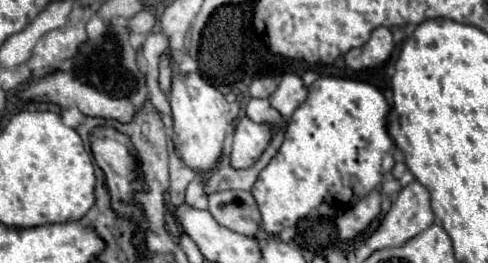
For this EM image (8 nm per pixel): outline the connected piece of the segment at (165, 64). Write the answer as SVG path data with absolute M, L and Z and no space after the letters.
M168 55L160 57L160 87L168 95L170 93L170 83L172 83L172 67Z

